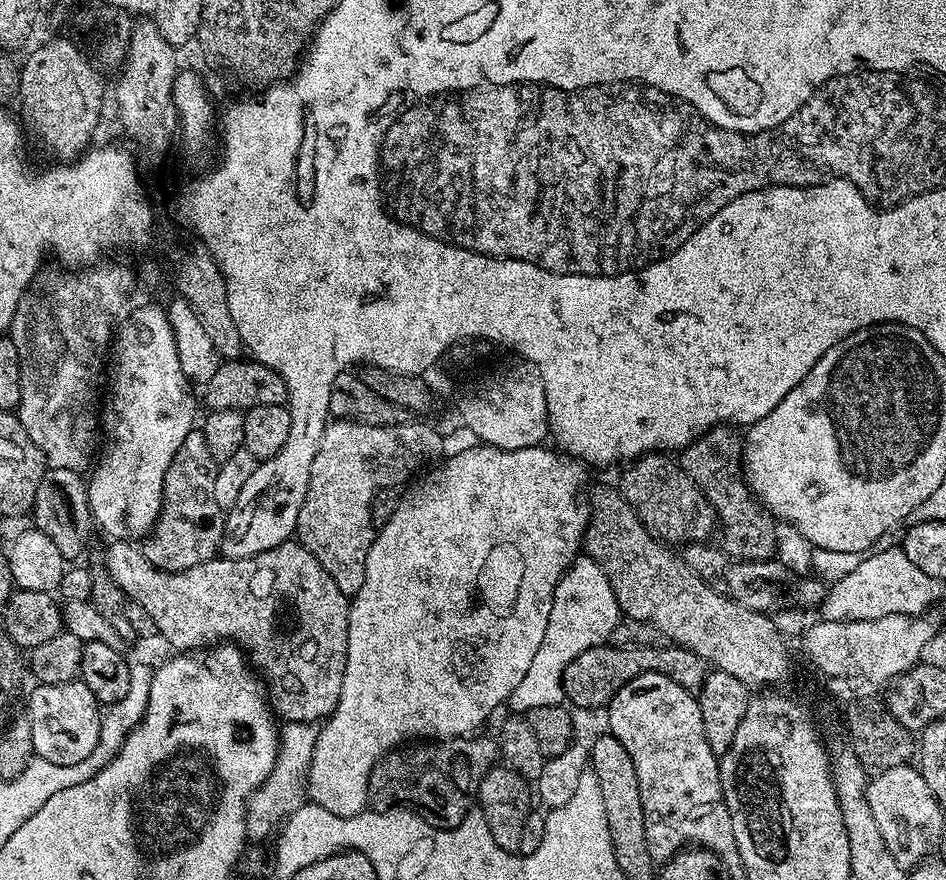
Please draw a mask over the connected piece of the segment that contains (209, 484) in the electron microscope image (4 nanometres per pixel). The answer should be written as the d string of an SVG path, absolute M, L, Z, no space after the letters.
M193 430L186 434L182 446L172 456L170 470L166 470L164 479L164 497L160 507L160 517L152 527L142 551L148 561L160 568L163 572L181 572L190 570L190 566L198 566L207 560L217 559L220 542L224 538L224 521L222 509L214 498L214 478L218 471L218 465L214 457L210 454L210 446L206 446L206 438L203 431Z

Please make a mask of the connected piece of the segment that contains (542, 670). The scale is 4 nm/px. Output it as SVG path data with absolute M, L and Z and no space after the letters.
M587 554L577 555L572 565L564 571L564 576L552 595L550 622L546 622L546 634L542 634L542 646L538 646L538 654L534 654L534 659L530 662L530 670L526 670L526 678L522 678L522 682L518 682L518 686L514 686L514 690L508 695L507 707L512 707L512 710L531 710L538 706L563 705L566 700L564 695L566 666L570 666L570 662L574 662L578 654L597 648L600 644L609 643L614 626L620 619L622 619L622 613L614 598L612 583L608 581L598 562L591 560Z

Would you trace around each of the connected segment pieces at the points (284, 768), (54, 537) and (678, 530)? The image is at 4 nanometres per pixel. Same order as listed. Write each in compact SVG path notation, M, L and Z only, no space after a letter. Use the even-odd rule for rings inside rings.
M293 720L287 721L279 729L280 754L276 762L275 775L280 776L280 804L268 804L267 791L264 790L257 791L251 797L246 808L246 827L253 837L268 835L271 837L283 825L285 819L294 814L294 810L298 810L306 803L308 767L312 761L319 733L320 728L316 724Z
M49 467L42 482L38 482L38 494L34 494L30 519L38 531L46 534L46 538L50 538L54 546L58 546L58 554L62 554L65 561L79 561L76 559L83 554L92 528L94 532L94 521L88 501L88 480L74 470Z
M668 454L639 456L623 469L618 487L620 493L630 502L642 523L652 531L658 540L676 546L681 542L704 542L714 528L712 503L704 497L687 472Z

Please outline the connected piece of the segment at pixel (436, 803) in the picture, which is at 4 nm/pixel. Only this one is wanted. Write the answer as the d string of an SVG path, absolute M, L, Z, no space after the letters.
M453 738L447 742L420 742L417 748L401 747L385 752L368 776L368 808L373 812L386 812L399 806L415 814L430 826L459 828L469 812L473 811L482 778L497 763L498 744L492 740L476 738Z

